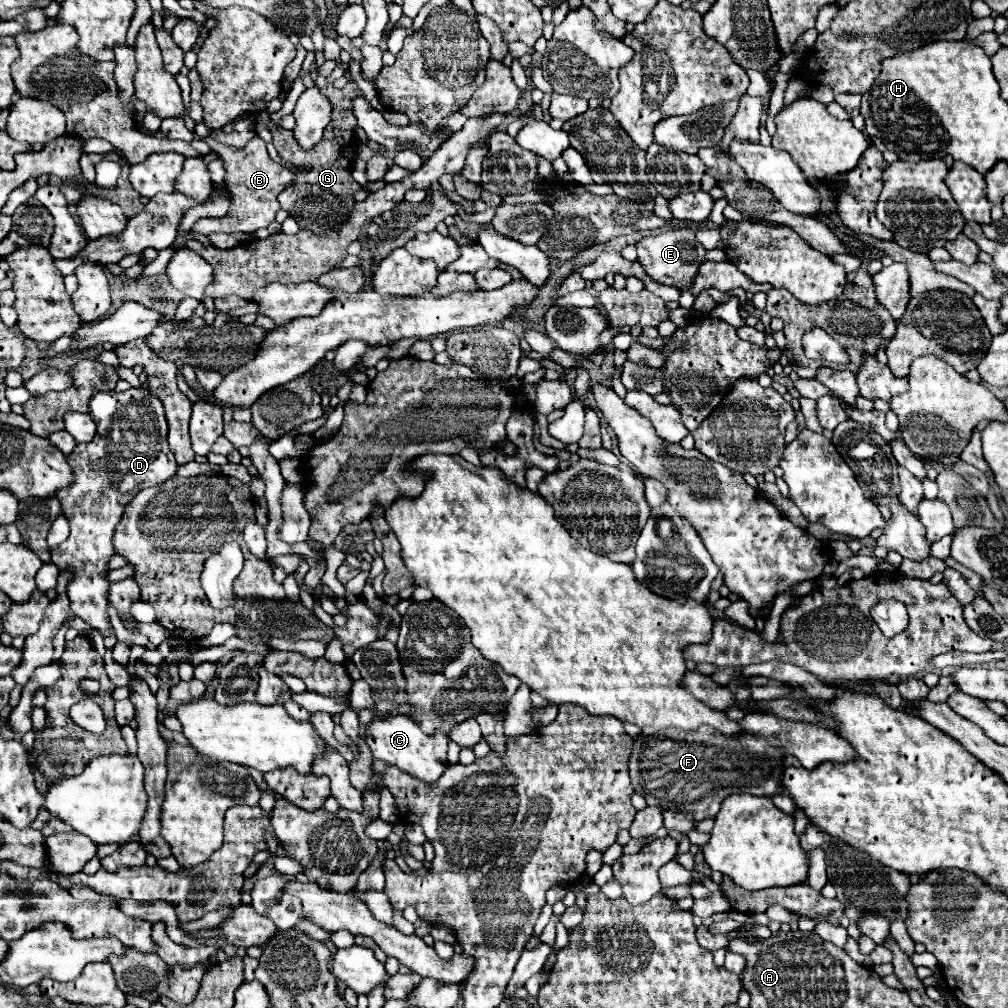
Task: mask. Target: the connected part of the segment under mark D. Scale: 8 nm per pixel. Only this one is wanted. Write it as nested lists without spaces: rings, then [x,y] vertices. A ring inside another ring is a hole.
[[[146,388],[98,392],[94,396],[94,406],[90,400],[90,416],[98,432],[92,442],[76,444],[74,452],[68,456],[68,464],[74,470],[74,484],[56,494],[70,524],[70,536],[52,550],[52,562],[60,570],[72,570],[66,594],[74,616],[80,616],[104,634],[112,630],[108,618],[108,560],[116,554],[112,542],[114,528],[128,500],[140,488],[150,488],[172,478],[178,470],[178,462],[166,440],[164,408]]]

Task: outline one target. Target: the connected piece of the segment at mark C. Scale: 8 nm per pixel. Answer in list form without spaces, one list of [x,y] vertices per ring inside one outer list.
[[[392,714],[382,720],[372,720],[368,724],[364,740],[366,740],[368,748],[372,750],[374,760],[384,760],[388,764],[394,764],[400,770],[410,772],[412,776],[416,776],[424,782],[436,782],[442,776],[444,768],[448,766],[448,762],[446,762],[448,736],[444,732],[436,732],[436,734],[422,732],[420,724],[414,722],[406,714]]]

